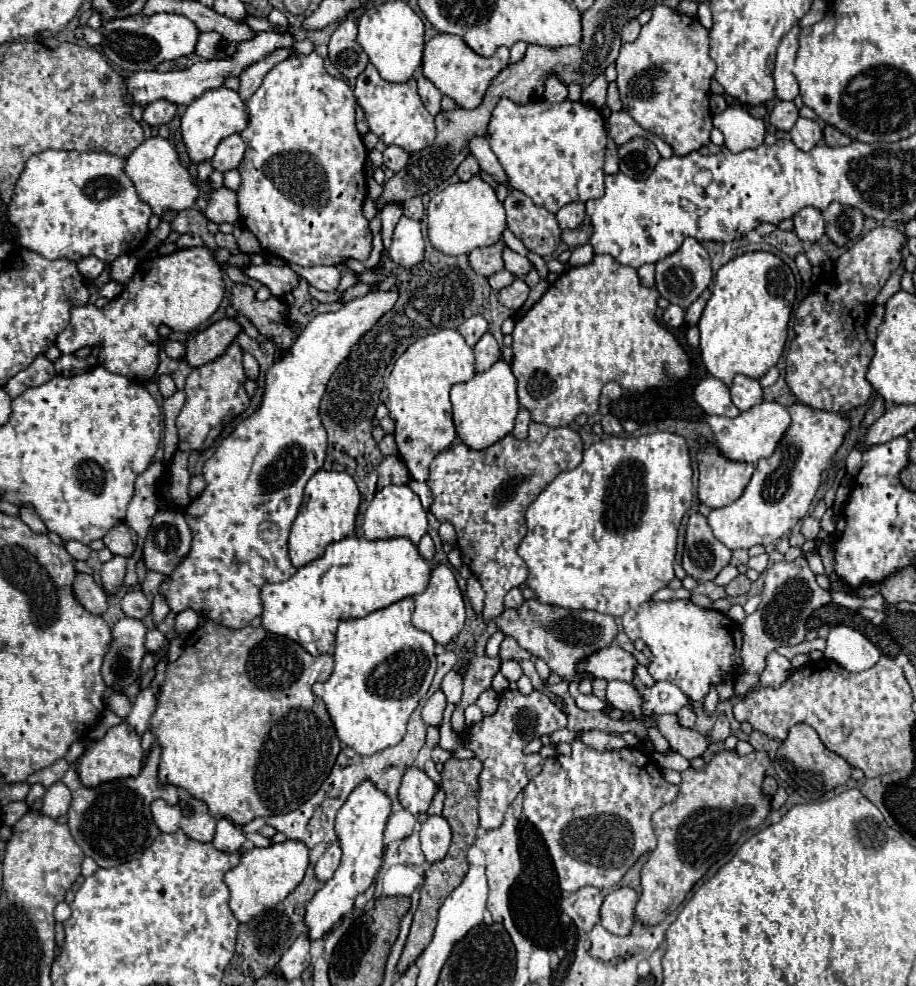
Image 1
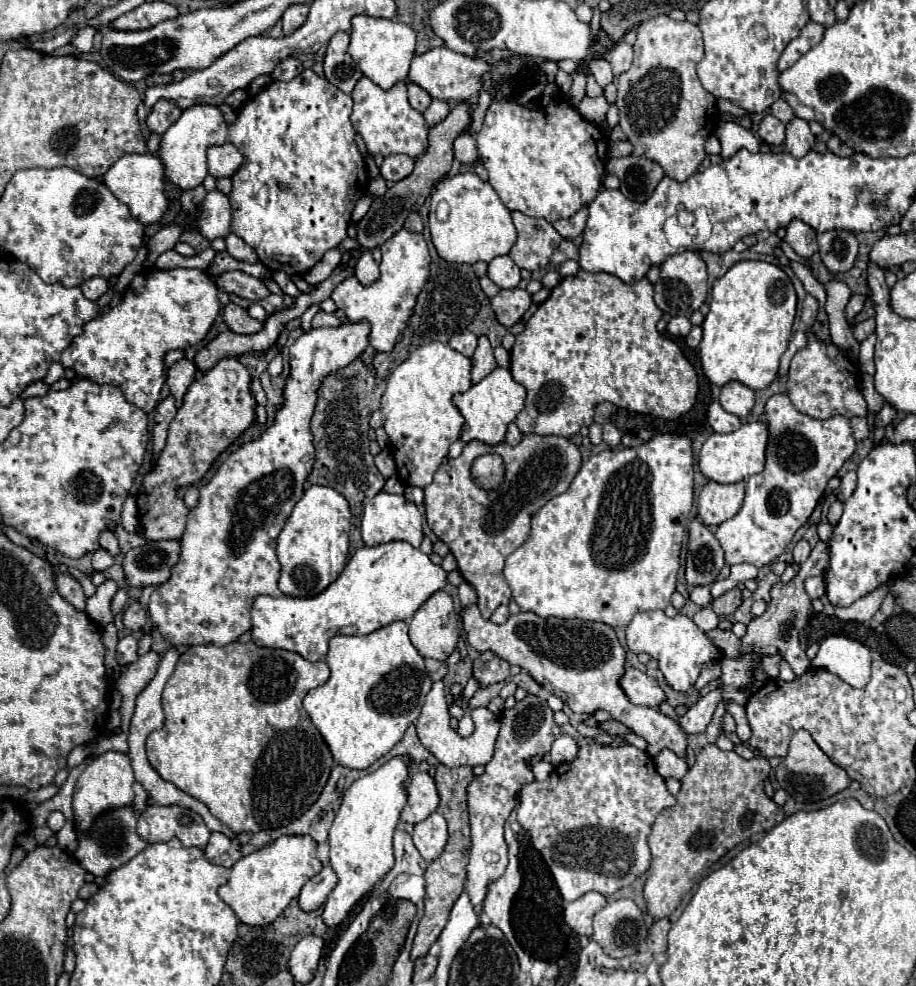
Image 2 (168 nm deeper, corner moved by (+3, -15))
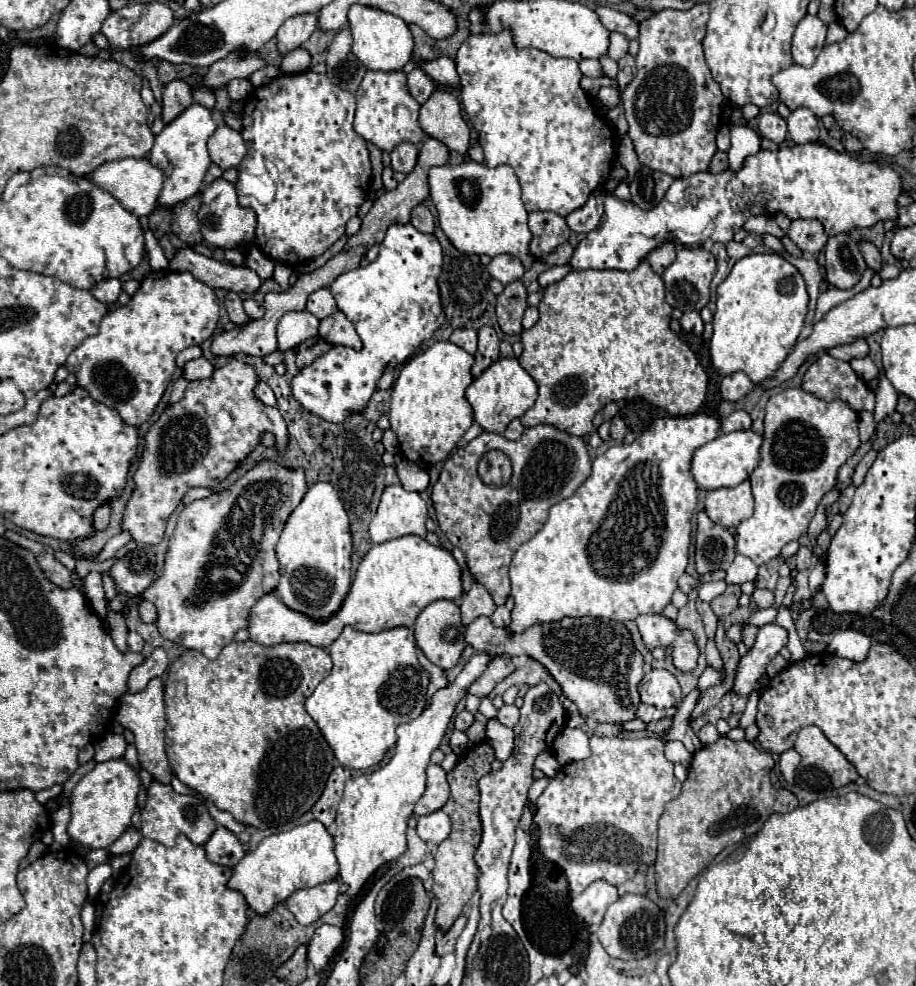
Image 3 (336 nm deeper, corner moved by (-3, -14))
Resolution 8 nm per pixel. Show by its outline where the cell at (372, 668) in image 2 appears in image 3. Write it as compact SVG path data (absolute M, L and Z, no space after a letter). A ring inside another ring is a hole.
M345 626L341 636L329 646L329 656L333 660L331 674L315 688L307 698L305 708L309 716L317 722L323 738L331 746L335 758L355 770L365 770L377 766L385 752L395 746L395 730L399 724L419 718L427 708L427 686L429 674L421 668L417 660L417 642L411 628L391 628L377 634L357 632L351 626Z

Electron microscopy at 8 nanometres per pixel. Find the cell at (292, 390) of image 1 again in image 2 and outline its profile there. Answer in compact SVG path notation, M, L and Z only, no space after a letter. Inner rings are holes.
M343 323L333 329L311 329L303 333L289 349L291 375L285 385L285 407L277 409L275 423L255 441L239 451L215 471L209 483L199 489L199 501L187 513L187 527L181 537L181 555L171 569L171 577L157 585L149 601L149 617L157 631L175 647L189 645L227 645L251 629L251 605L257 595L279 597L279 561L275 555L277 535L289 519L295 503L303 497L305 481L313 469L313 437L309 421L317 403L317 389L325 375L347 367L365 351L369 323Z

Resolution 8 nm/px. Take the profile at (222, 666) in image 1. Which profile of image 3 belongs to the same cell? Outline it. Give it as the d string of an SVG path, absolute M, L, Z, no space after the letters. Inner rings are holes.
M253 640L231 642L215 660L205 658L199 650L181 654L171 664L165 682L165 752L175 776L219 810L231 812L237 822L259 830L289 824L309 812L323 794L335 756L307 714L305 700L329 676L331 668L327 650L307 642L285 642L269 648Z

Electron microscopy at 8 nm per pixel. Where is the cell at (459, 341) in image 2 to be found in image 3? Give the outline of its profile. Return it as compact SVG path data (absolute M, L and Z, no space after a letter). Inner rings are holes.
M467 328L455 330L449 340L451 340L453 344L461 346L463 350L467 350L469 354L475 354L475 350L477 350L477 332L475 332L475 330L467 330Z

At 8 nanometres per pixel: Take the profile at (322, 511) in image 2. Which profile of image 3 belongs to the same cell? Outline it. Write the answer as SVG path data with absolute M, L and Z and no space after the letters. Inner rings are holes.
M315 482L301 504L291 512L277 544L277 560L281 564L279 598L297 612L325 620L339 610L351 586L351 554L353 538L349 516L343 508L339 492L329 482Z

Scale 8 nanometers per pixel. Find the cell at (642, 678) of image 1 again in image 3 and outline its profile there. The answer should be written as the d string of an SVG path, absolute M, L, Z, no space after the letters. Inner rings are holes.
M765 624L759 628L757 640L753 648L747 650L747 654L739 660L733 688L731 692L749 696L753 692L761 690L761 678L765 676L765 668L779 654L779 650L787 644L787 632L777 624Z

